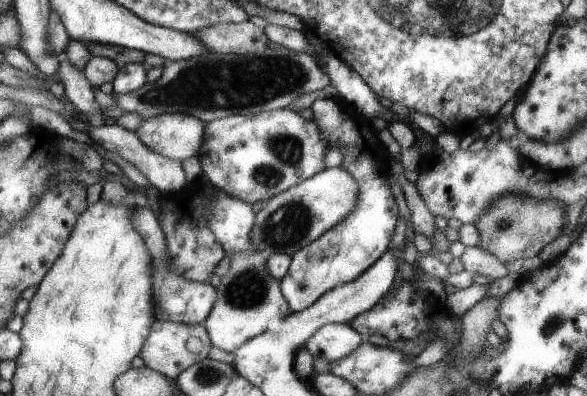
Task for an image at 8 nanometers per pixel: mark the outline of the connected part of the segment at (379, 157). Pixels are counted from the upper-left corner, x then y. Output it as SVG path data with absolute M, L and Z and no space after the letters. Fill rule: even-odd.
M340 97L316 99L311 108L315 115L313 119L319 123L328 148L344 147L344 160L340 167L346 168L357 179L359 197L355 211L349 214L344 222L340 222L338 226L334 226L326 234L291 256L288 273L280 281L284 297L289 303L290 313L306 310L323 294L332 291L332 288L350 282L363 274L383 257L394 233L394 227L400 227L400 203L396 203L396 191L392 191L392 187L388 185L389 179L392 179L392 171L389 167L394 162L394 158L381 142L381 131L376 131L372 119Z

